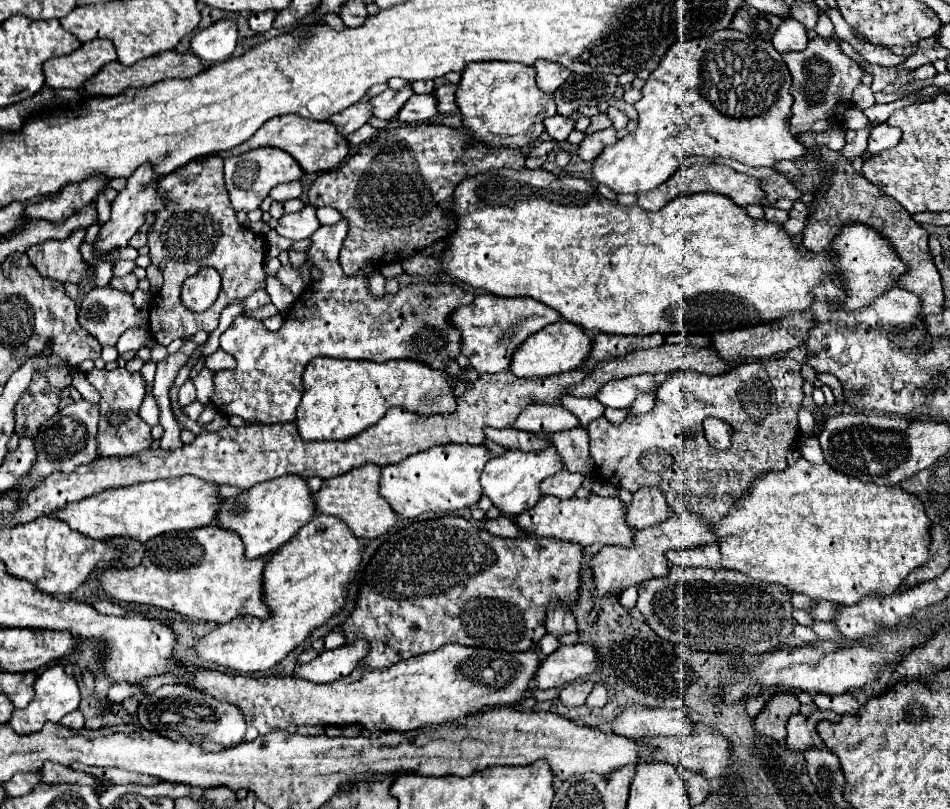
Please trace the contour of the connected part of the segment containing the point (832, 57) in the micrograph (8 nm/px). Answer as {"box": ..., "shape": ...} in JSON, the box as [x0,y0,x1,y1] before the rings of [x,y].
{"box":[783,36,863,136],"shape":[[[815,36],[813,40],[809,40],[805,50],[783,54],[783,60],[793,78],[793,84],[791,84],[791,94],[795,96],[795,102],[791,108],[793,136],[801,132],[823,132],[835,122],[843,122],[843,114],[851,106],[849,100],[853,94],[853,88],[861,82],[863,70],[855,60],[843,54],[837,40]]]}

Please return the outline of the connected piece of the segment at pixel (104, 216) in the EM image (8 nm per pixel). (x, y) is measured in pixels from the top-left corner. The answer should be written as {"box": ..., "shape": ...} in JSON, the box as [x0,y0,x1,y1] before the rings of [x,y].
{"box":[96,192,111,225],"shape":[[[103,192],[99,193],[96,197],[96,208],[98,212],[98,223],[103,225],[108,221],[109,211],[111,211],[111,204],[106,202],[107,199]]]}

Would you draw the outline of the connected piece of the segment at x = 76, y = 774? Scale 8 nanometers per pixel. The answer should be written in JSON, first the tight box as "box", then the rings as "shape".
{"box":[41,762,113,792],"shape":[[[49,762],[49,764],[45,764],[41,768],[41,782],[45,782],[45,784],[61,784],[61,782],[67,782],[67,784],[87,784],[87,786],[99,790],[99,792],[103,792],[103,790],[113,786],[111,782],[97,780],[97,776],[73,770],[69,766],[53,764],[53,762]]]}

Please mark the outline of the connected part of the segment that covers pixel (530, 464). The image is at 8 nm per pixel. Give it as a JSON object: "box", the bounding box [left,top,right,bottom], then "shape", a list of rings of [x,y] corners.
{"box":[481,440,563,516],"shape":[[[549,440],[549,448],[541,452],[509,450],[489,460],[489,464],[485,464],[481,472],[481,488],[483,488],[483,494],[493,500],[493,506],[497,506],[503,514],[517,516],[523,510],[529,510],[531,506],[535,506],[535,502],[541,498],[541,490],[539,490],[541,480],[557,474],[559,470],[563,470],[563,464],[561,464],[561,458],[557,456],[557,450],[553,448]]]}

